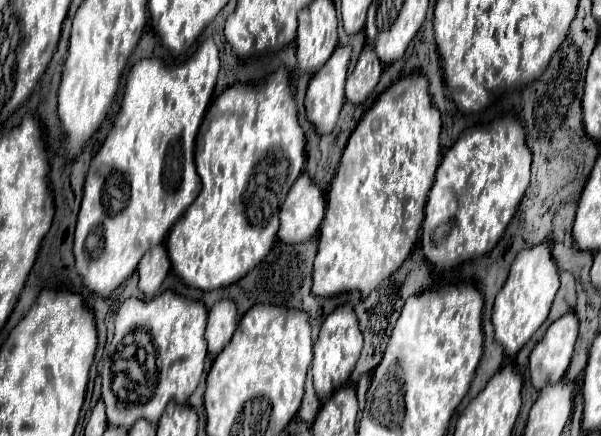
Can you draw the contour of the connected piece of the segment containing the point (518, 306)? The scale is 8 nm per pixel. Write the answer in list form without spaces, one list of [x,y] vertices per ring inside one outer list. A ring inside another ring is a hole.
[[[544,240],[538,246],[526,248],[516,256],[516,262],[512,262],[512,270],[508,272],[508,278],[496,296],[494,302],[494,314],[492,314],[492,324],[494,324],[494,336],[502,344],[506,356],[514,358],[518,350],[530,340],[530,336],[542,326],[546,320],[552,300],[560,288],[560,274],[552,256],[554,242]]]

